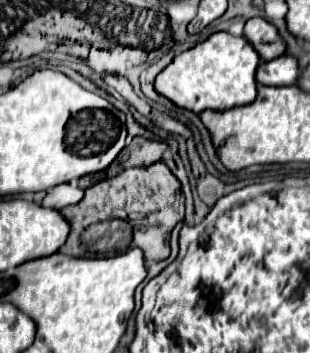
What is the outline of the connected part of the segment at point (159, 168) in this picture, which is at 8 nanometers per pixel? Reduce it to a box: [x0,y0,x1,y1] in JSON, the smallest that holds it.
[59,161,185,263]

